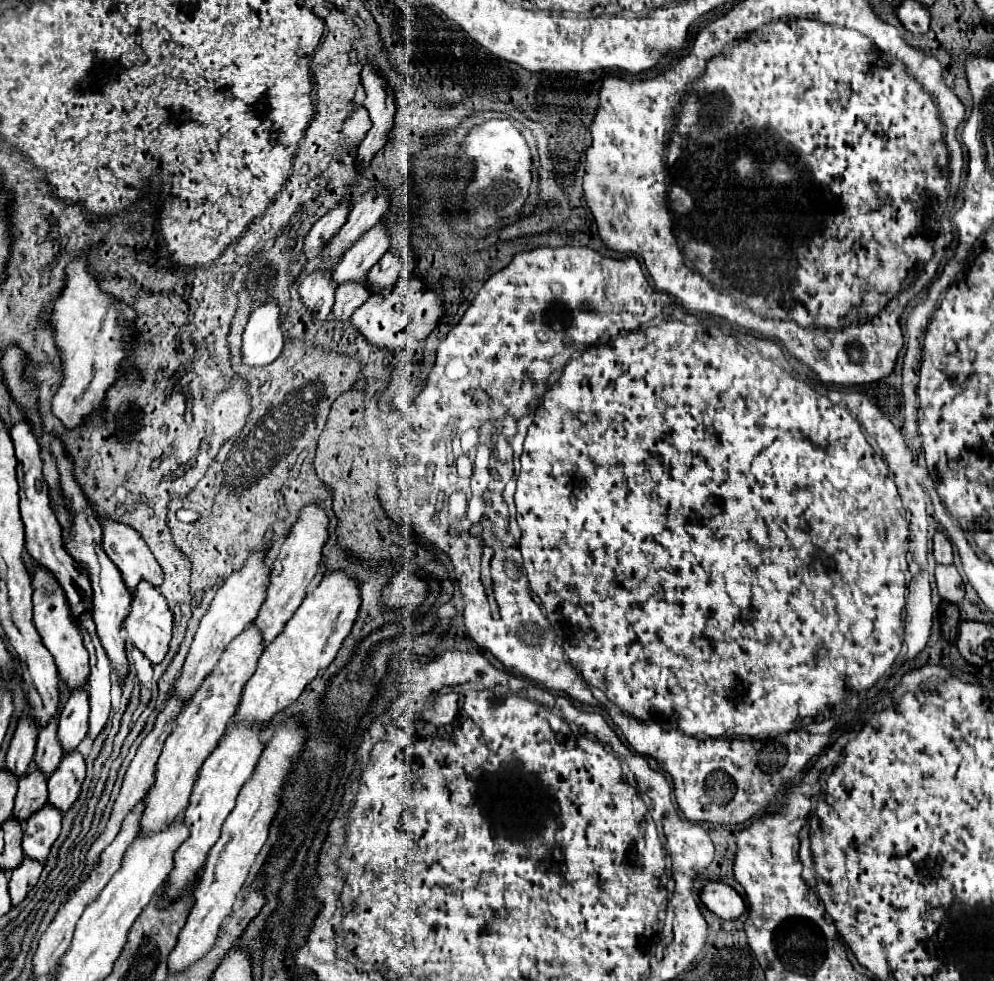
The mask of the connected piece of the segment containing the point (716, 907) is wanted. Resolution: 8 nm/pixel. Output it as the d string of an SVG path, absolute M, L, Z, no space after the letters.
M707 883L701 891L703 905L713 911L721 921L735 921L745 913L745 901L741 895L725 883Z

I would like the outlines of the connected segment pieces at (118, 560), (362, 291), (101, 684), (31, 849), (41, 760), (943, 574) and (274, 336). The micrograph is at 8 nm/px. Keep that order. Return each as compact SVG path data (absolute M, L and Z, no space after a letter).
M103 517L101 525L103 549L119 567L129 591L133 593L141 579L147 579L149 583L159 587L163 583L163 571L141 535L131 525L109 521L109 517Z
M351 283L351 285L341 285L335 293L335 305L333 305L333 319L335 321L347 321L361 303L369 299L365 283Z
M85 611L77 617L77 625L81 629L81 637L85 649L91 655L91 675L89 675L89 737L95 739L99 731L105 727L109 711L111 711L111 681L109 681L109 657L105 657L105 649L97 637L97 629L93 625L91 611Z
M45 805L41 813L35 813L23 825L23 853L31 859L45 861L51 845L59 837L61 831L61 813L53 809L53 805Z
M61 709L53 715L53 721L49 721L49 725L45 725L45 729L39 731L37 737L33 761L45 775L51 775L63 757L61 745L57 745L57 715L61 715Z
M937 565L935 579L937 579L937 591L939 591L941 599L955 603L955 605L963 601L965 587L963 587L961 575L957 573L955 565Z
M267 301L255 309L243 331L241 355L247 367L265 367L273 363L283 349L283 335L279 331L279 307Z

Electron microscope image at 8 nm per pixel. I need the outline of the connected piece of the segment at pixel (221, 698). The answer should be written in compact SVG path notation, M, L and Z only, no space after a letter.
M249 625L249 629L245 629L239 637L235 637L227 645L219 665L203 681L199 691L195 693L195 697L181 709L181 713L177 715L177 721L175 721L175 729L165 739L163 753L157 761L155 781L143 797L145 809L143 809L143 815L139 821L139 835L159 833L161 829L167 829L171 825L171 821L177 819L179 813L185 811L193 783L197 779L197 771L203 765L203 761L211 755L211 751L217 747L221 735L225 733L225 729L239 705L241 689L255 673L261 653L263 653L261 633L257 631L257 627Z

